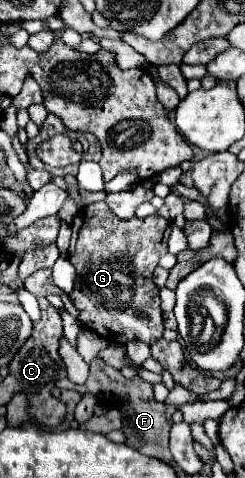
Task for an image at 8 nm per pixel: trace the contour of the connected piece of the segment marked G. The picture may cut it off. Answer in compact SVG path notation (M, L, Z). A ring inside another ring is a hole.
M101 201L79 211L71 229L69 261L77 269L77 279L69 297L79 311L81 323L105 339L113 339L115 335L131 335L129 339L135 335L135 339L143 343L155 343L161 339L165 329L159 309L161 299L151 275L159 257L167 253L171 221L165 221L159 215L123 221L107 207L105 201ZM137 311L145 317L135 315Z

